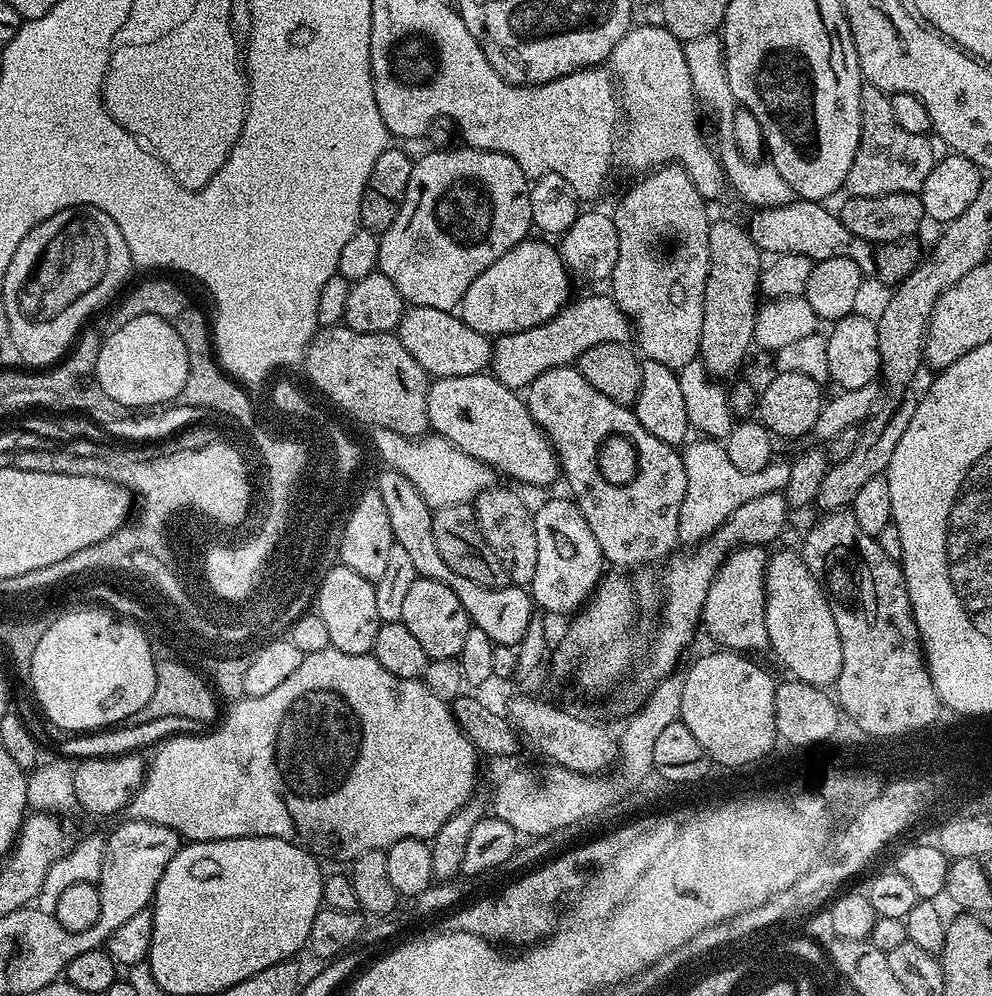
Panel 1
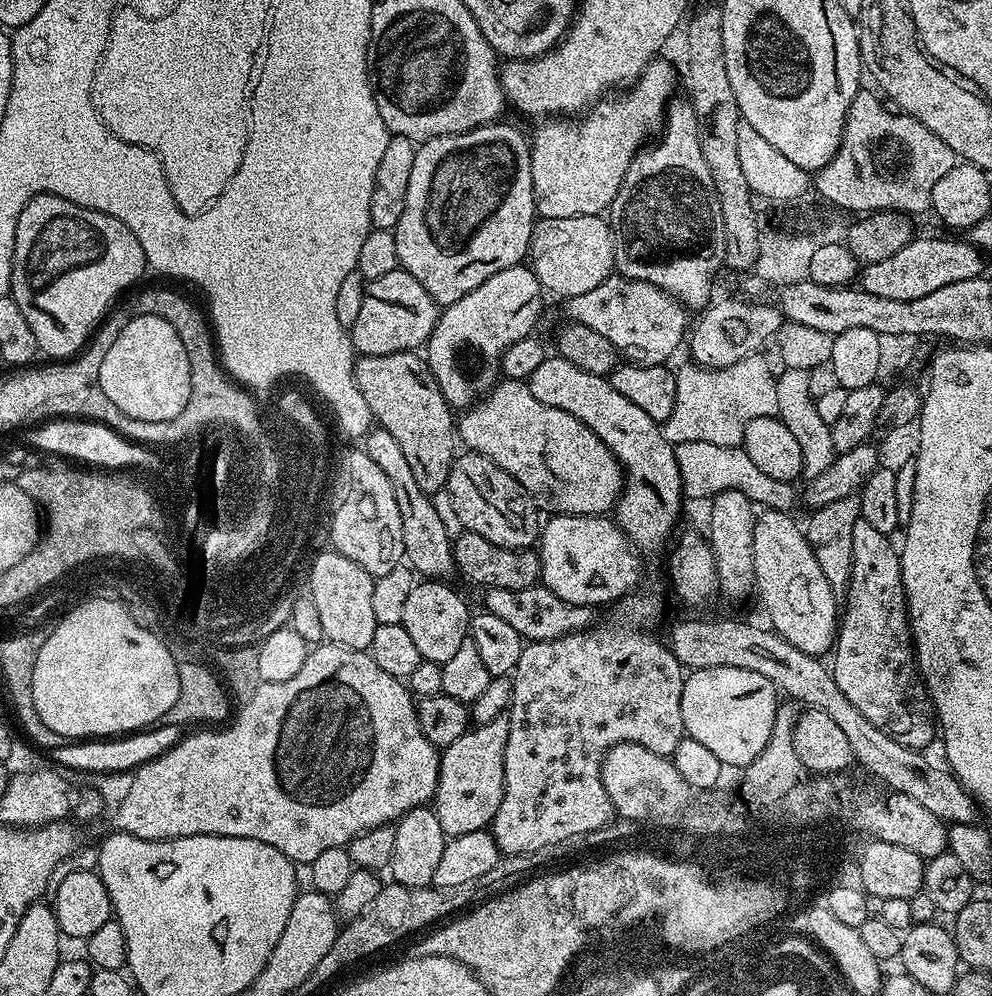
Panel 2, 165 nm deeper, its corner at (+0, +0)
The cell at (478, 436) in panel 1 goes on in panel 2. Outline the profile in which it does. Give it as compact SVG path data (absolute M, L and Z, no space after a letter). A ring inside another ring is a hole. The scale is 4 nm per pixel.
M501 379L491 392L477 399L461 416L464 417L458 420L458 436L463 447L502 466L506 474L513 476L528 491L537 509L558 516L603 516L615 509L626 479L615 454L602 442L602 438L598 438L598 434L594 434L594 430L590 430L590 426L578 422L574 414L566 414L566 410L558 410L558 406L538 402L538 398L530 394L525 381Z

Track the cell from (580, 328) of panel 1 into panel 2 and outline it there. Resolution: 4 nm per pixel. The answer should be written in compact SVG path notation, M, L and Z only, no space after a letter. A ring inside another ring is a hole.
M611 274L594 290L571 297L567 304L569 321L590 326L590 330L598 330L602 338L610 338L617 353L630 364L667 365L668 359L679 350L680 343L686 340L685 313L681 305L650 282L638 282Z

